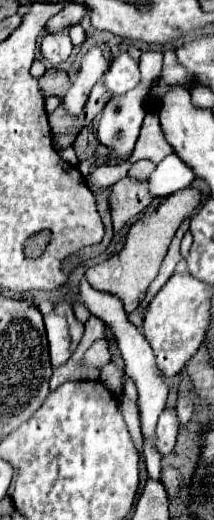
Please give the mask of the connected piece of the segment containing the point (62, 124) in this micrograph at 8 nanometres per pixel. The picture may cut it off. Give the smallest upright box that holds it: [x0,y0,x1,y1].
[50,108,76,134]

